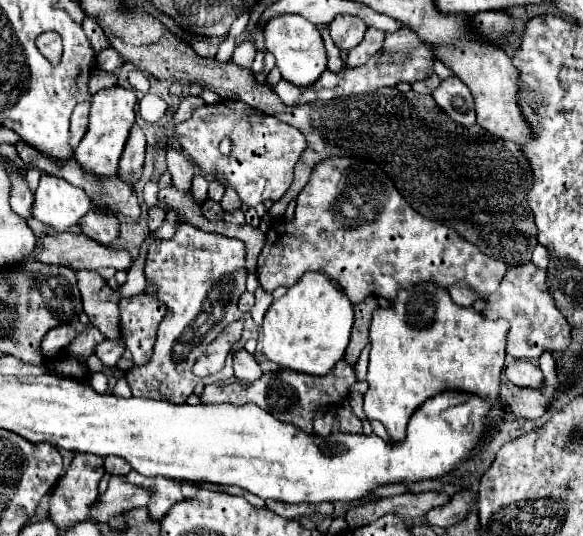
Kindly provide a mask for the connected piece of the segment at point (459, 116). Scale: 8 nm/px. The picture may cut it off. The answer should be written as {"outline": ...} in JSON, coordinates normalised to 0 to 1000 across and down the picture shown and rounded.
{"outline":[[[784,142],[760,149],[753,157],[753,164],[746,164],[746,172],[739,179],[750,190],[750,198],[767,216],[774,216],[780,228],[798,231],[798,235],[815,231],[811,179],[808,179],[804,164]]]}

